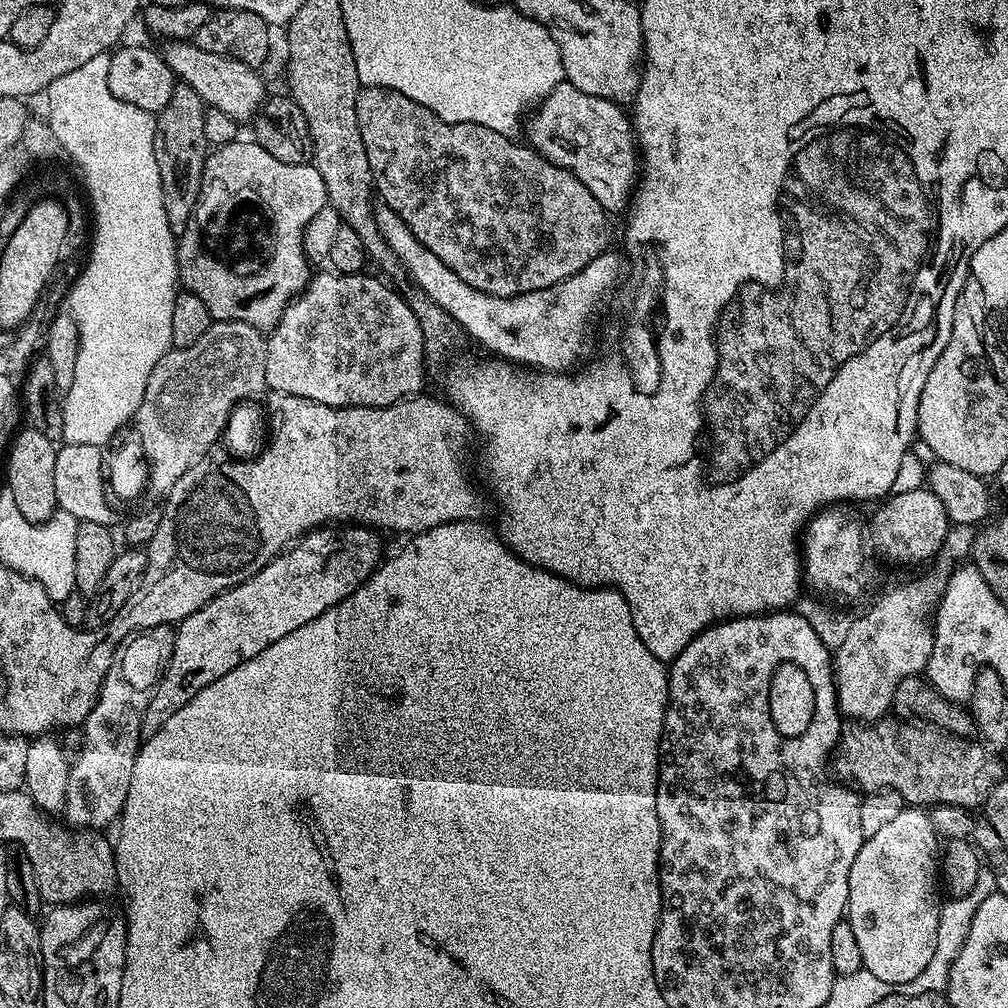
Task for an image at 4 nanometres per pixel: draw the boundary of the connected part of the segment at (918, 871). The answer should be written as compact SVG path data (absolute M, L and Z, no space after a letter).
M905 806L902 814L896 815L883 830L878 830L878 834L867 837L864 844L858 850L858 858L854 858L854 866L850 866L850 874L848 875L848 906L846 909L846 919L851 924L851 930L854 931L854 938L857 939L858 947L861 949L861 955L864 967L863 969L872 972L877 978L888 982L896 987L902 983L908 983L916 978L928 962L932 960L934 948L936 948L936 933L938 929L938 918L940 907L942 905L942 897L940 898L940 880L938 877L938 837L934 826L931 824L929 813L920 806Z

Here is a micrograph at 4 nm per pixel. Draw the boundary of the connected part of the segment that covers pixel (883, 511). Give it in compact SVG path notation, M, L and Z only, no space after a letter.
M928 486L899 492L889 495L879 505L881 508L872 520L872 528L870 524L870 536L874 544L876 539L881 554L896 564L920 564L931 556L939 557L944 551L950 527L950 515L942 500Z

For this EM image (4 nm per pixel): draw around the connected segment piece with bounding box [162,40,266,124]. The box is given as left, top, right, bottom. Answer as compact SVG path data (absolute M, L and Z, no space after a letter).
M171 40L162 48L162 55L170 66L173 75L184 84L188 84L200 96L208 107L220 110L239 124L251 121L266 100L264 82L260 72L244 62L232 59L228 55L204 51L193 41Z

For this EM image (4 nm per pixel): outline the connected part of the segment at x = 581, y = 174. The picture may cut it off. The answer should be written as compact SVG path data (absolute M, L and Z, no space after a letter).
M565 82L535 105L526 120L526 140L531 148L551 164L570 170L609 214L627 209L642 168L629 113L620 108L615 100L582 94L578 86Z

